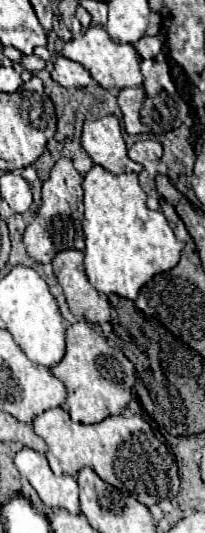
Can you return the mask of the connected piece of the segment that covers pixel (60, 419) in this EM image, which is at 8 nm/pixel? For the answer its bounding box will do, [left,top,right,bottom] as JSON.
[33,408,179,506]

